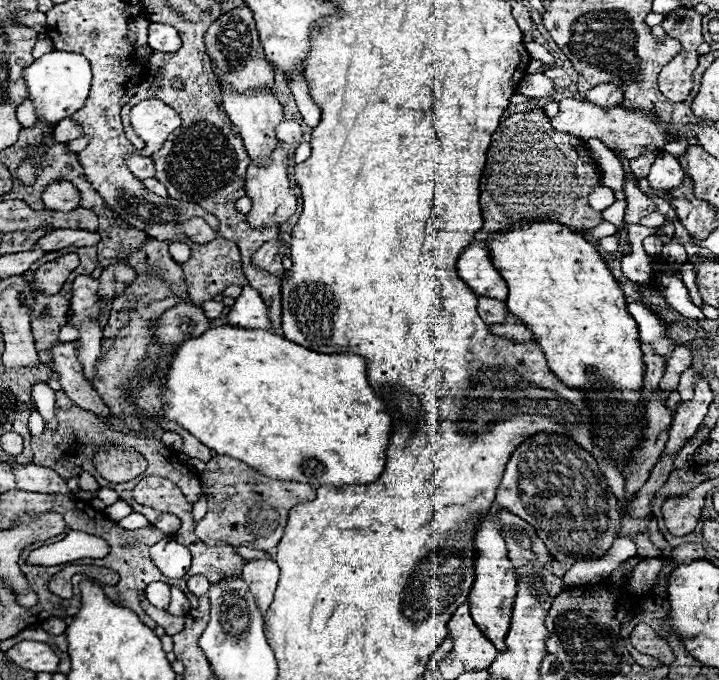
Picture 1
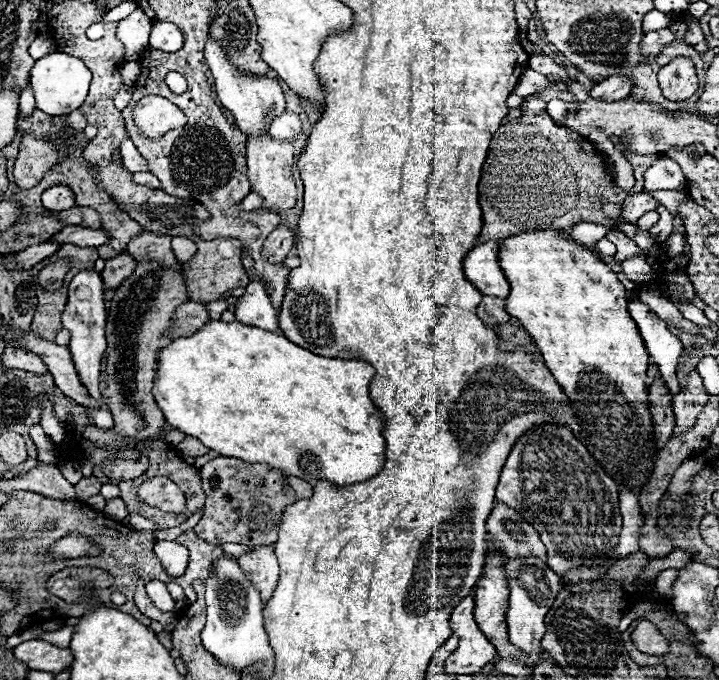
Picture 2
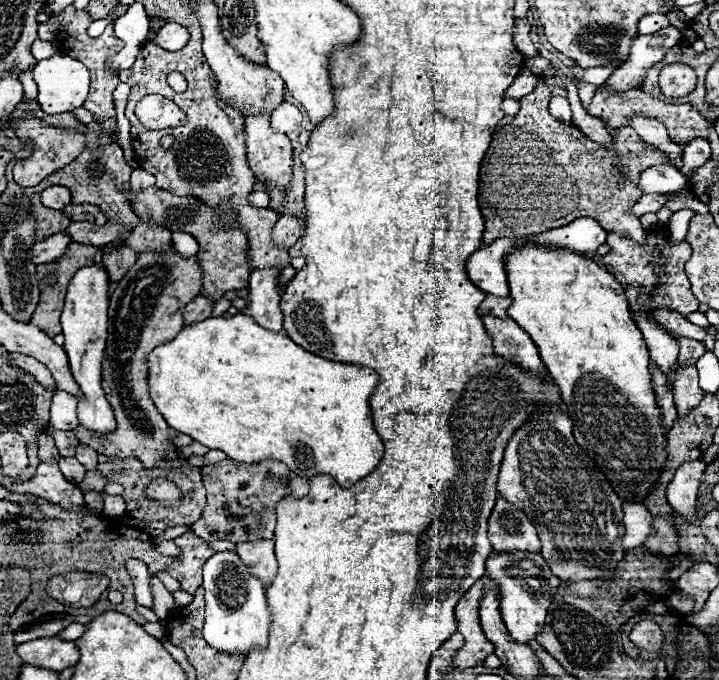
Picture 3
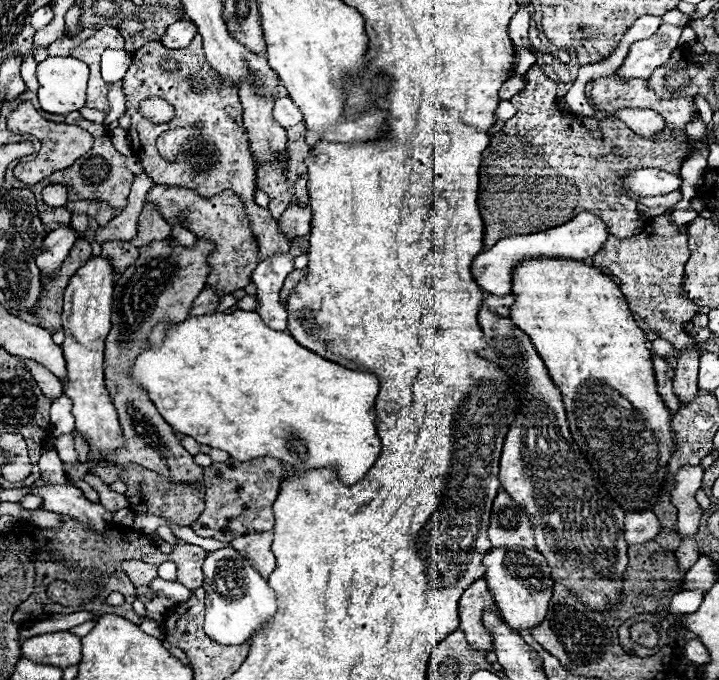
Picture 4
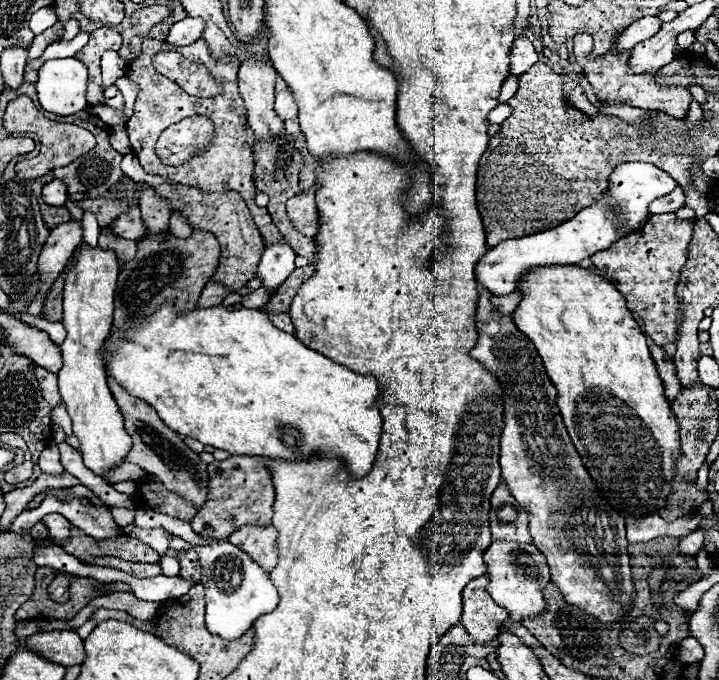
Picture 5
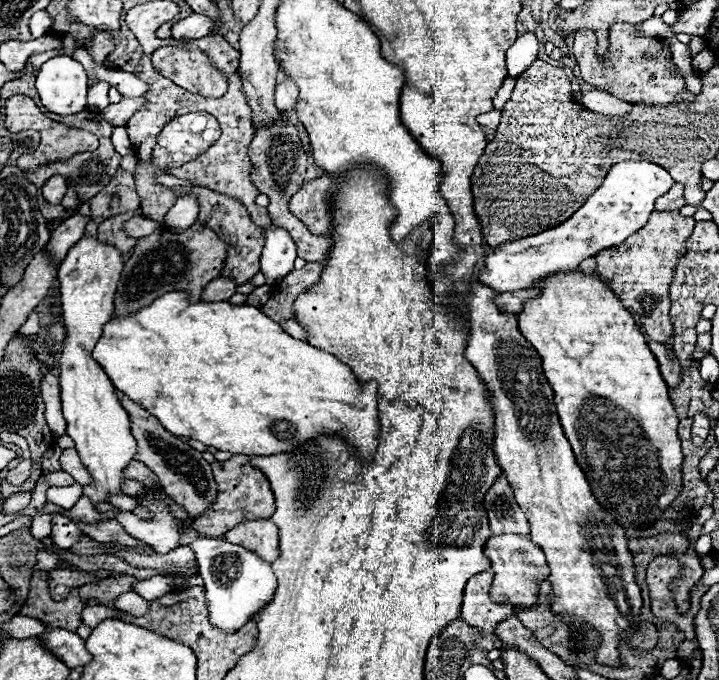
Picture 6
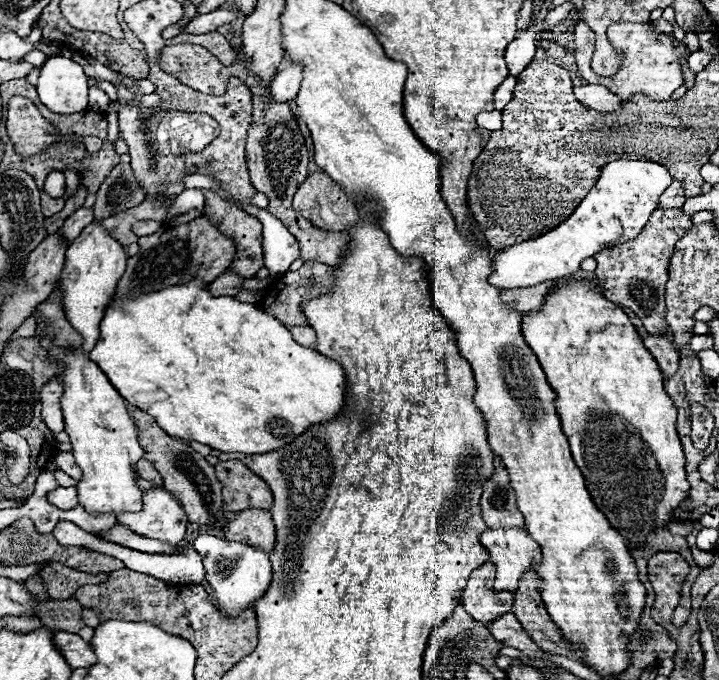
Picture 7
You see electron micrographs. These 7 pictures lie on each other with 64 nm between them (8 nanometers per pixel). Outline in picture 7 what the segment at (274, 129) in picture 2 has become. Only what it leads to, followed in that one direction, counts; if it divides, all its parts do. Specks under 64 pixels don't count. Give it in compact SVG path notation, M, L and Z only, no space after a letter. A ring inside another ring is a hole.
M288 64L272 82L272 96L276 102L292 102L300 90L302 70L296 64Z

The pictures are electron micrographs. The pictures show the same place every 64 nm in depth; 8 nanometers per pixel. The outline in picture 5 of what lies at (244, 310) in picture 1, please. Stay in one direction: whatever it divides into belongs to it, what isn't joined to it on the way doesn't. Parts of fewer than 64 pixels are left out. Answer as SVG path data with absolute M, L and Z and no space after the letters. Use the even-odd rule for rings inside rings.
M274 244L264 250L256 276L260 278L262 288L268 290L270 298L274 296L282 280L286 280L286 276L290 276L290 272L296 268L294 258L296 254L288 244ZM268 312L268 318L270 318L270 322L272 322L276 328L280 328L280 330L284 330L284 332L294 334L294 326L292 326L292 322L290 322L290 316L288 316L288 314Z

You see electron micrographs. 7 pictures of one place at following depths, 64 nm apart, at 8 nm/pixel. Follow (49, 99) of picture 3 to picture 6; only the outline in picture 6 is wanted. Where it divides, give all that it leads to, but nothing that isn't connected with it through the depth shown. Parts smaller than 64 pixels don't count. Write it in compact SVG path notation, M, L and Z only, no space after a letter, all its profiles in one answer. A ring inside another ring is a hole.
M56 56L42 64L36 76L36 90L48 112L68 116L86 108L88 76L80 62L70 56Z

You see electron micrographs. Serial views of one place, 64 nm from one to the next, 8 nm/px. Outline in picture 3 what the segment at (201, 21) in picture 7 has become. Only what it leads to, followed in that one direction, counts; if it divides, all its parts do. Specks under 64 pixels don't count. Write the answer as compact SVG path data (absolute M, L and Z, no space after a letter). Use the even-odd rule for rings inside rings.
M166 22L166 24L156 32L156 36L154 36L152 42L158 44L160 48L168 50L168 52L174 52L174 50L186 46L186 42L188 42L188 30L182 28L180 24Z

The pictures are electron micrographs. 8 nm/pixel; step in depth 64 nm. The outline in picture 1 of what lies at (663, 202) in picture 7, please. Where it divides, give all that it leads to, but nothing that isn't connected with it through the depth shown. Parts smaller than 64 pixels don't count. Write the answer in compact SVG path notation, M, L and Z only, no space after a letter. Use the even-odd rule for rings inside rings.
M632 172L625 173L624 192L628 196L628 206L626 206L626 214L624 214L626 224L638 224L640 218L644 218L646 214L656 210L654 202L636 186Z

